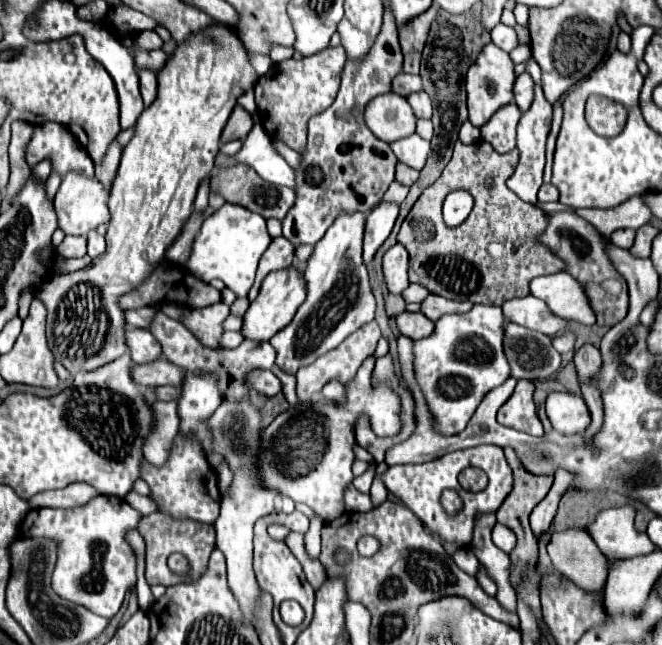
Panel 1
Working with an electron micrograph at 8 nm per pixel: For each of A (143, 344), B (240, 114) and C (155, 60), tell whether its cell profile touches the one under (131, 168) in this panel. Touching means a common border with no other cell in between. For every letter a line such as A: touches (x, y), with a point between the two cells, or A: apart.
A: touches (124, 339)
B: touches (225, 124)
C: touches (164, 64)

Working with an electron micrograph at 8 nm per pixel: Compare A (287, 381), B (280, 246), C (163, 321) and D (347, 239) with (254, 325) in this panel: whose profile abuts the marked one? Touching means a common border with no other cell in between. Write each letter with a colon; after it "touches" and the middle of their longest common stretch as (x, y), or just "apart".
A: apart
B: touches (265, 276)
C: touches (256, 341)
D: touches (296, 309)

